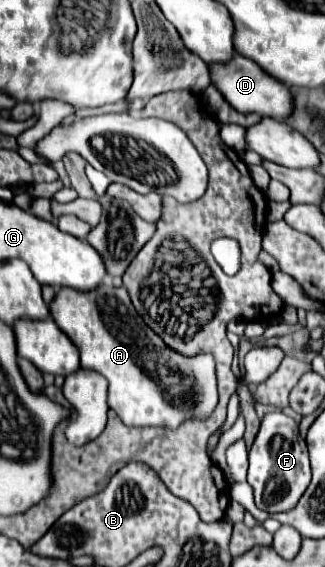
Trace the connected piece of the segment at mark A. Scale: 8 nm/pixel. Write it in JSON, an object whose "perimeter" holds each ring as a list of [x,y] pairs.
{"perimeter":[[[101,283],[91,291],[79,289],[59,289],[53,301],[49,303],[49,311],[53,321],[71,337],[71,341],[79,347],[81,367],[93,369],[101,373],[109,381],[109,407],[117,411],[121,421],[131,427],[145,425],[163,425],[163,427],[179,427],[187,417],[207,417],[211,409],[217,405],[217,381],[215,381],[215,361],[211,355],[183,357],[173,349],[167,349],[163,341],[145,325],[139,313],[133,309],[125,287],[113,287],[111,283]]]}

